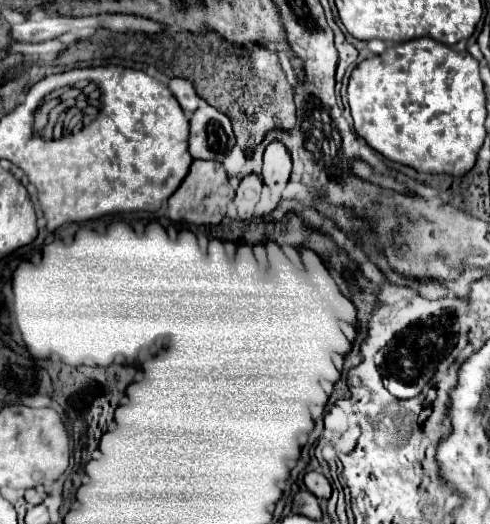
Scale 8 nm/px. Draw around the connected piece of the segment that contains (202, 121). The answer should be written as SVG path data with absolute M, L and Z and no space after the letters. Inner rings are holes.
M203 101L191 115L189 123L189 153L195 159L223 161L227 153L235 147L235 135L229 117L209 103Z

